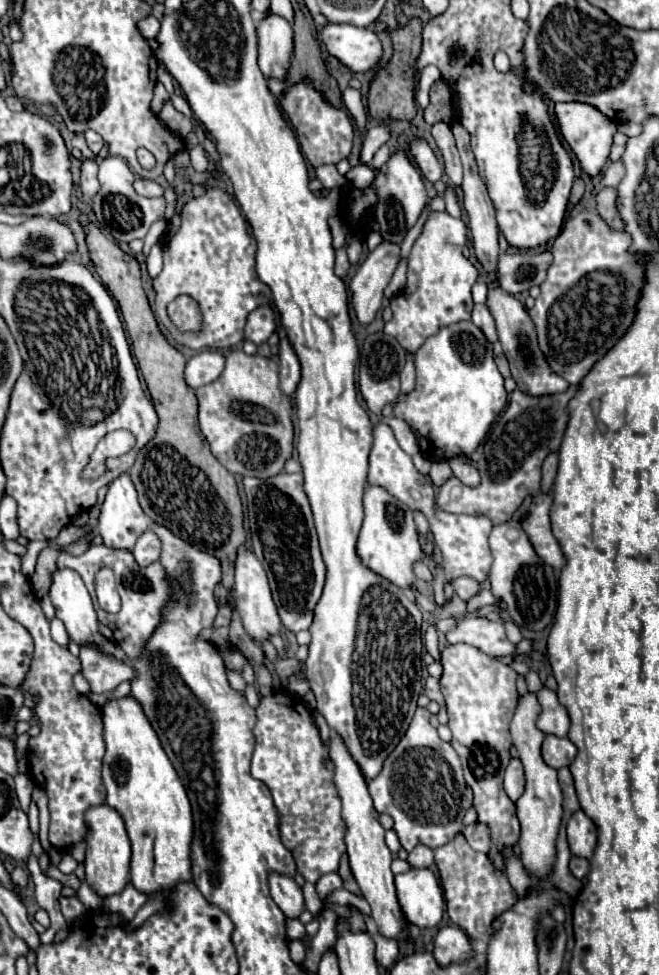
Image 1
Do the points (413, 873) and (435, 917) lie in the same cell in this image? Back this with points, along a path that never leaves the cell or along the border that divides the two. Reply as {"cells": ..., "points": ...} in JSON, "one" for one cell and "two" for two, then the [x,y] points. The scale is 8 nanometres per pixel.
{"cells":"one","points":[[409,882]]}

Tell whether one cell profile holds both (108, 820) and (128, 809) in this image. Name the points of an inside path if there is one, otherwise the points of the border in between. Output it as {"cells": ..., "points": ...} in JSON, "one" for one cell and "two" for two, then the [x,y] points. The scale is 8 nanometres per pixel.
{"cells":"two","points":[[106,804],[112,807],[112,810],[117,811],[120,818],[123,818],[124,826],[131,842],[130,884]]}

